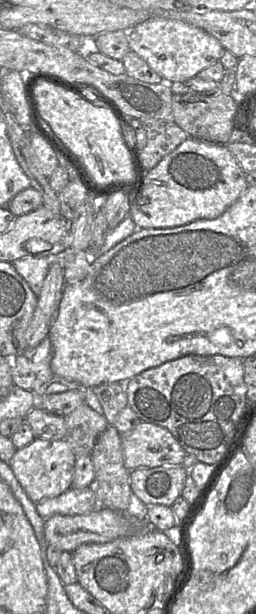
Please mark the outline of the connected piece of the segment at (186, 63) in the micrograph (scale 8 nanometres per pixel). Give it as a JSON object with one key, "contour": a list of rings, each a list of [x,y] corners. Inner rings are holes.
{"contour":[[[150,18],[128,31],[129,47],[157,74],[169,82],[184,82],[214,65],[225,48],[211,34],[179,19]]]}

